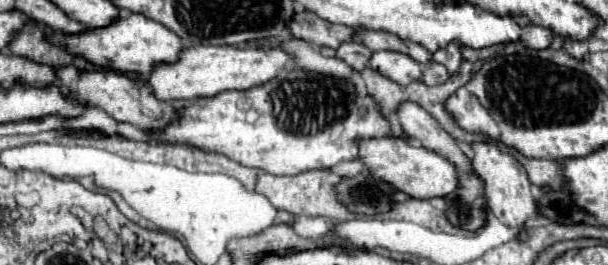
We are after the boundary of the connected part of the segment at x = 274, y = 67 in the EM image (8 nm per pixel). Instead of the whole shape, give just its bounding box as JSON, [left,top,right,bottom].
[146,46,292,100]

